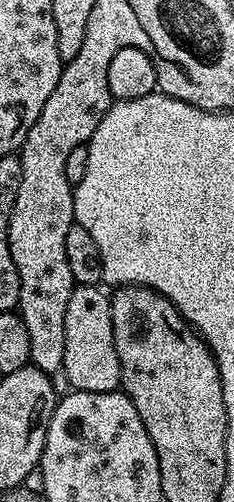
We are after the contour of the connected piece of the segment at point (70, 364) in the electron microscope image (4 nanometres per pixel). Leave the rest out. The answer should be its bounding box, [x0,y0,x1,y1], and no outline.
[63,285,121,393]

